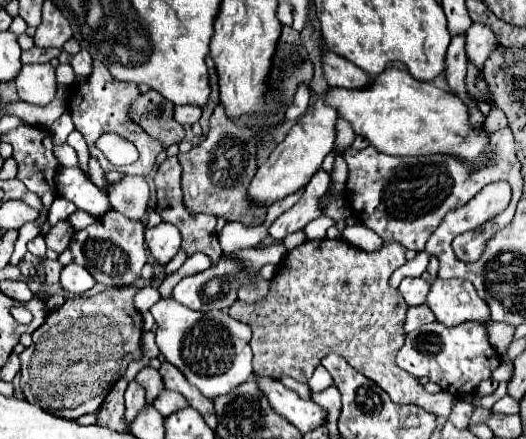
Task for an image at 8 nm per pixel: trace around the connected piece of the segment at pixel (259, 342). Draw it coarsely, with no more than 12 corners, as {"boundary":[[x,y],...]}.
{"boundary":[[339,238],[285,256],[263,302],[237,300],[255,374],[307,382],[329,352],[399,404],[449,418],[395,364],[405,248]]}

